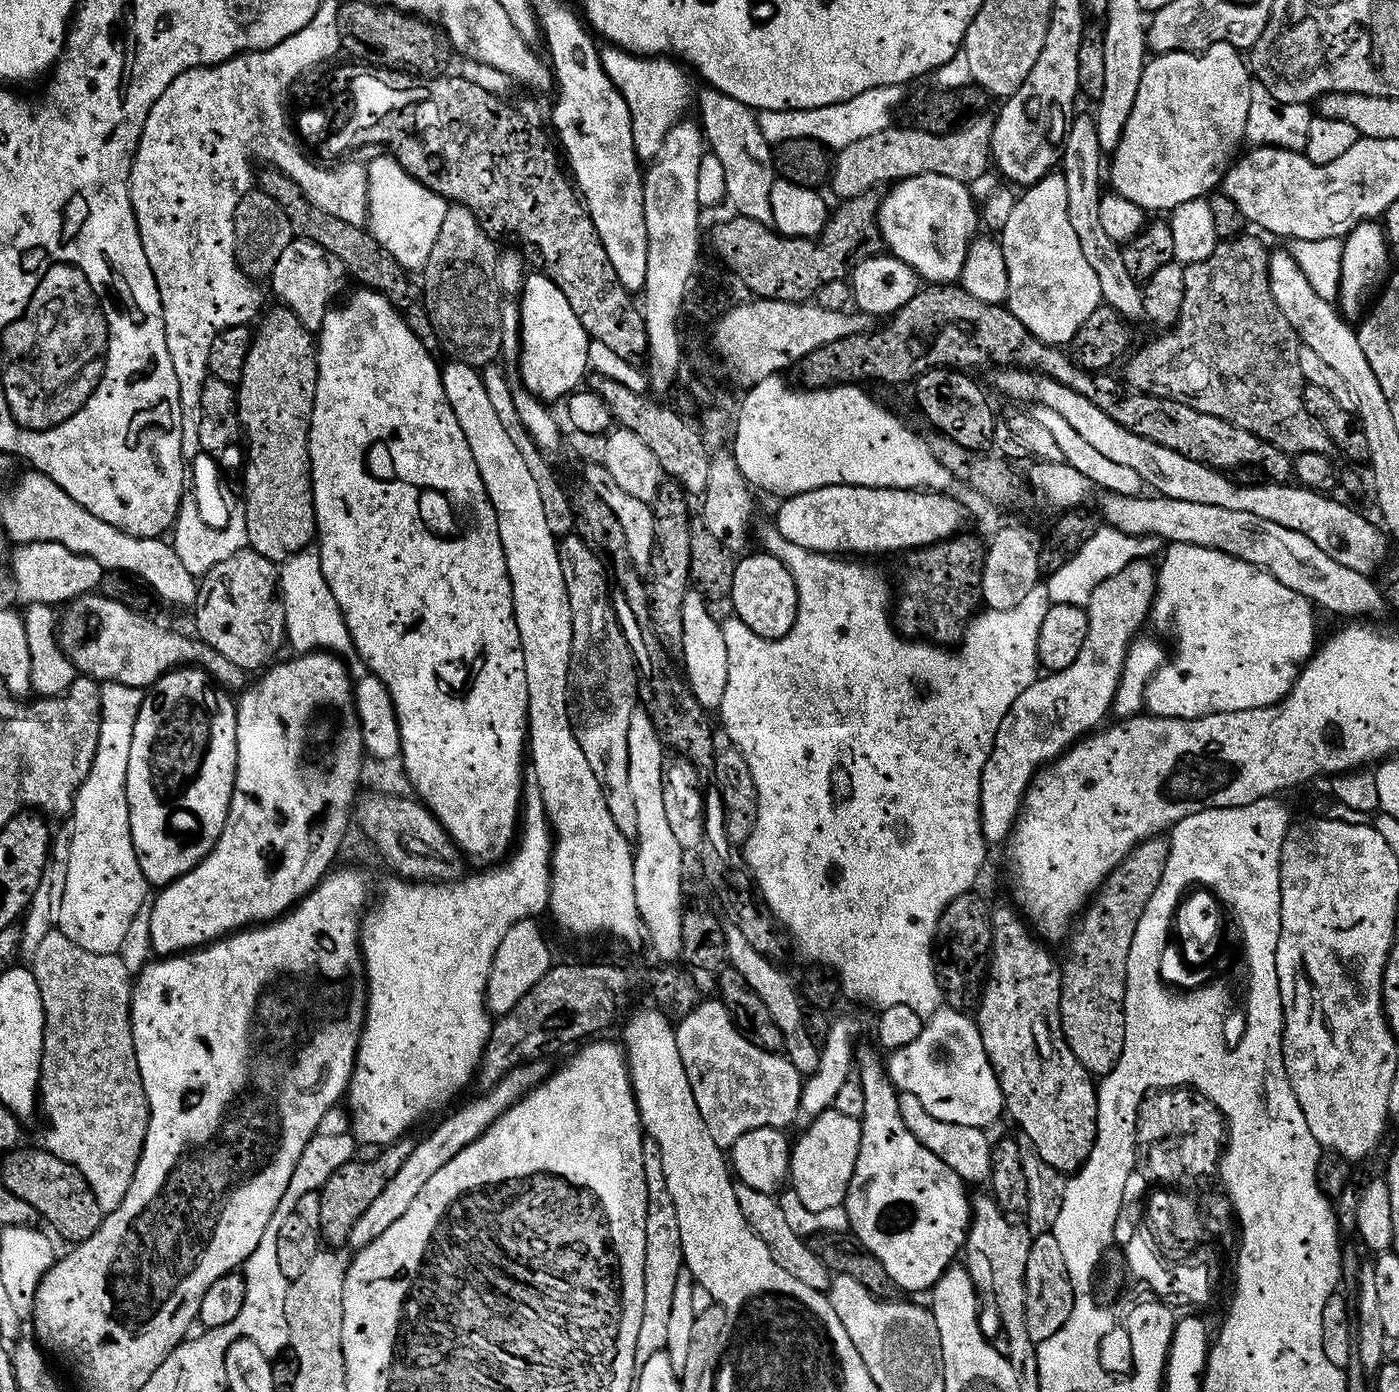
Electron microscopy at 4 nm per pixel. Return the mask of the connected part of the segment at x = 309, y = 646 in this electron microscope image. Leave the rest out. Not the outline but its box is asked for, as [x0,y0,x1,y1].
[278,551,349,654]

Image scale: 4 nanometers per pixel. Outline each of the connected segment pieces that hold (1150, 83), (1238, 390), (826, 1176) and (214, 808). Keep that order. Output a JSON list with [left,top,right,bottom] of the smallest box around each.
[[1106,42,1253,210],[1124,236,1334,454],[788,1110,860,1208],[124,666,234,886]]

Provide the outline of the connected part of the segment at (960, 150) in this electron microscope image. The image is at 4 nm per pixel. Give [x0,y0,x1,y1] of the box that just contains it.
[830,118,992,200]

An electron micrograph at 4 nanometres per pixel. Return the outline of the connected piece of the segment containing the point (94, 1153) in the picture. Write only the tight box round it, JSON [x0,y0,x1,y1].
[30,930,148,1213]

